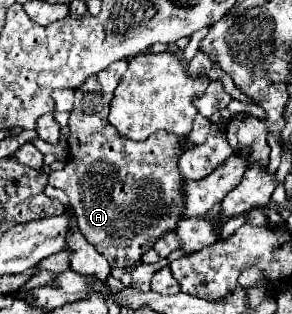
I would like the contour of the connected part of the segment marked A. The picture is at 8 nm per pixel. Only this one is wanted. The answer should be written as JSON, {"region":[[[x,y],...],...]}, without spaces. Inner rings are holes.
{"region":[[[118,61],[110,65],[110,69],[104,69],[102,73],[96,73],[94,77],[86,79],[82,87],[76,89],[76,99],[74,99],[74,109],[70,113],[70,137],[68,137],[68,149],[70,155],[66,159],[66,167],[62,171],[52,171],[48,175],[48,183],[52,187],[62,189],[70,197],[70,205],[74,209],[78,229],[106,257],[110,267],[122,267],[132,271],[134,265],[140,261],[140,257],[152,249],[156,239],[172,231],[174,225],[182,219],[178,217],[178,181],[182,181],[178,173],[178,147],[184,143],[184,137],[174,137],[170,133],[154,133],[154,137],[136,143],[136,141],[126,141],[114,133],[114,127],[106,121],[108,105],[114,97],[114,89],[126,71],[128,61]]]}

